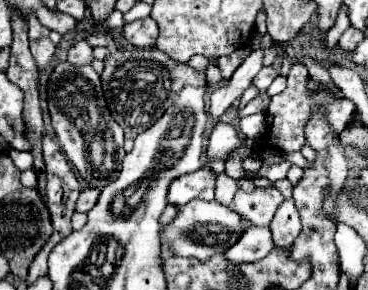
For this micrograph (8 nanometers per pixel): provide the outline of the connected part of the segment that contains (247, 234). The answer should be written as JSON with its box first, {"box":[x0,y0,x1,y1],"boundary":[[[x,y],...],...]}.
{"box":[225,226,273,264],"boundary":[[[251,226],[243,232],[243,236],[225,252],[225,258],[233,264],[259,262],[273,250],[273,240],[269,228]]]}

